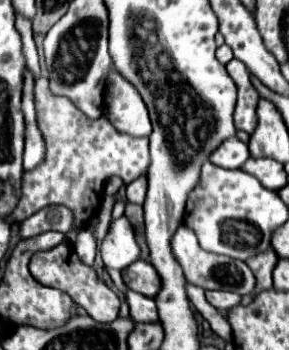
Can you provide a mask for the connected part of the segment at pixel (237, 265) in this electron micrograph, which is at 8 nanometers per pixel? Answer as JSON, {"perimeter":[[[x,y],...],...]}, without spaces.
{"perimeter":[[[184,225],[178,227],[174,239],[172,239],[172,251],[178,259],[178,263],[184,269],[184,277],[192,285],[200,285],[202,289],[220,289],[220,291],[234,291],[238,295],[254,295],[256,293],[256,277],[248,269],[244,261],[232,259],[232,257],[222,257],[214,253],[206,253],[194,235],[194,231],[186,229]]]}

